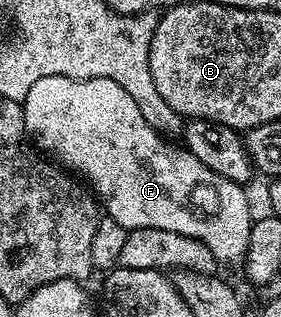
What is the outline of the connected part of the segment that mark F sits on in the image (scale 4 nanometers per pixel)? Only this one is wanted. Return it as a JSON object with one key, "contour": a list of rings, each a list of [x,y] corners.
{"contour":[[[50,76],[49,78],[41,78],[41,82],[33,82],[32,88],[29,89],[29,94],[21,103],[23,106],[23,117],[25,118],[28,137],[30,137],[48,157],[56,156],[56,158],[51,158],[58,161],[64,169],[74,173],[76,177],[86,181],[90,191],[97,197],[102,211],[106,213],[110,220],[117,222],[121,227],[128,230],[150,230],[155,234],[172,232],[173,234],[181,234],[185,238],[189,238],[192,242],[199,243],[200,240],[200,242],[211,251],[212,258],[220,260],[223,264],[235,264],[238,260],[240,263],[240,261],[246,257],[253,215],[251,216],[251,204],[247,201],[246,194],[243,193],[243,191],[245,191],[244,185],[233,182],[229,178],[221,178],[221,174],[217,174],[213,170],[209,170],[209,166],[197,162],[197,158],[192,152],[186,151],[182,147],[179,147],[180,149],[174,148],[174,146],[171,145],[174,143],[168,142],[164,137],[160,136],[159,133],[152,130],[145,122],[145,118],[141,114],[137,102],[133,102],[129,90],[125,90],[125,86],[117,86],[117,82],[113,82],[109,78],[74,80],[73,78],[65,78],[64,76]]]}

